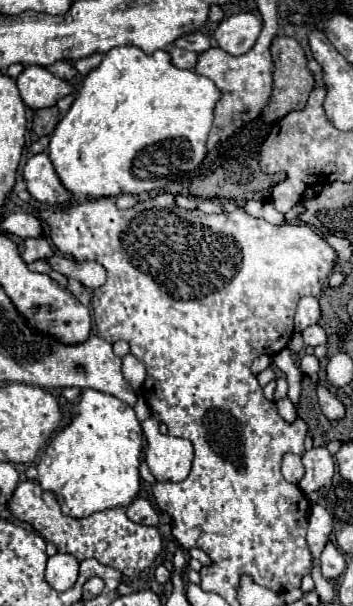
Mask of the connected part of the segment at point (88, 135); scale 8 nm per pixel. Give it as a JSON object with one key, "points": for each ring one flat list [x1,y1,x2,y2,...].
{"points":[[123,45,123,47,115,47,109,53,105,53,103,61,99,63,99,67,95,67,85,79,83,85,73,101,73,105,69,107,69,111,65,113,65,117,57,123,53,135,51,135,51,143,49,143,49,159,63,183,63,187,77,197,117,197,123,193,129,195,141,195,141,193,149,193,149,191,157,191,163,189,167,183,175,181,177,177,181,177,187,171,193,171,203,159,205,159,205,141,207,141,207,133,211,129,213,123,213,107,217,103,217,99,221,97,221,93,217,91,215,83,207,77,201,77,193,71,187,69,177,69,171,65,169,61,169,53,167,51,155,51,153,55,143,53,139,47,135,45]]}

